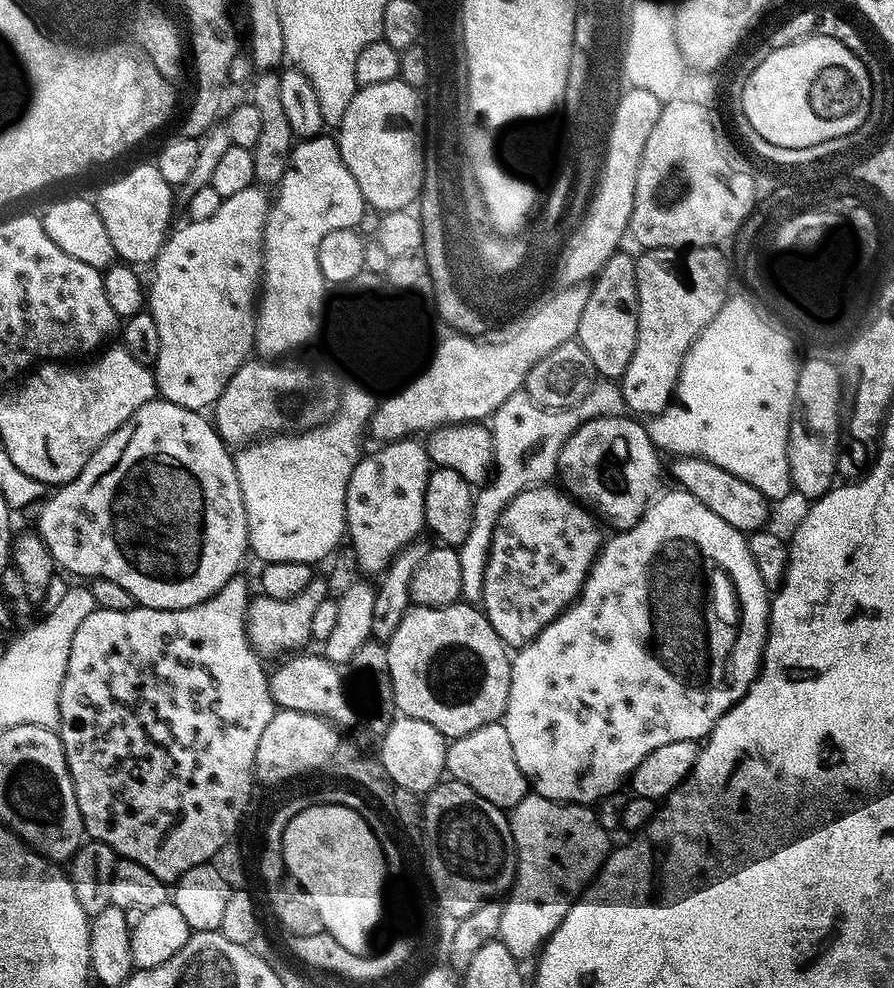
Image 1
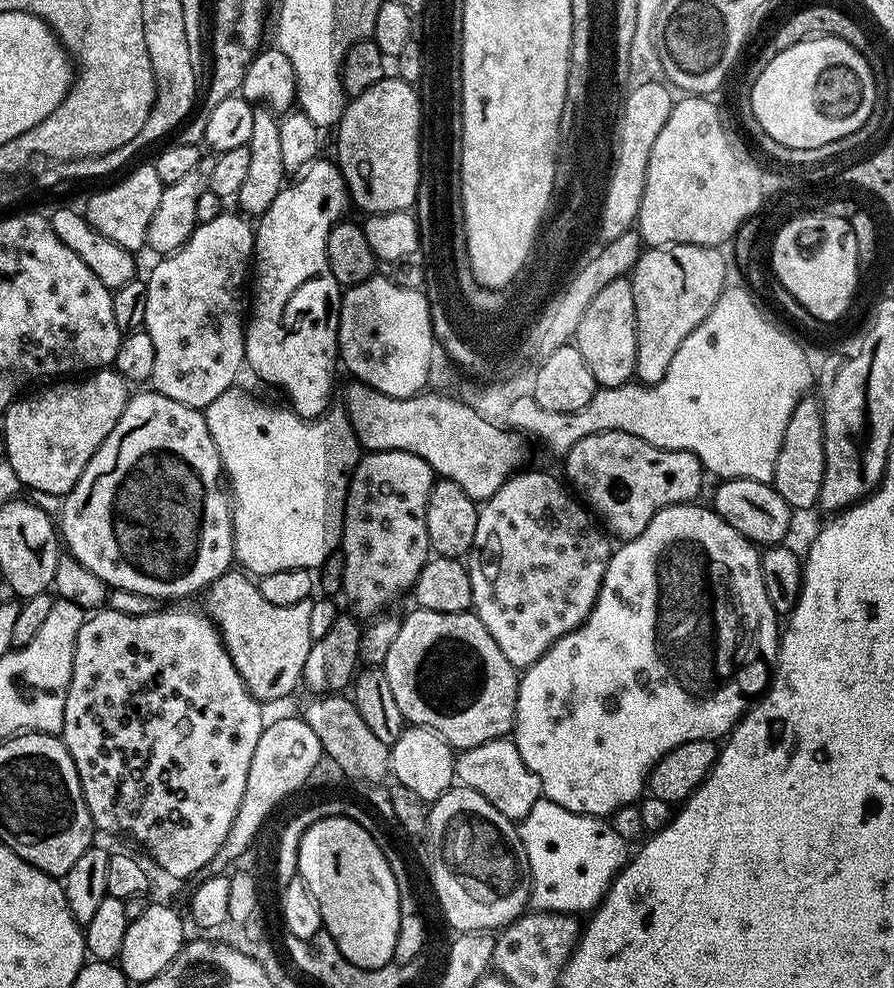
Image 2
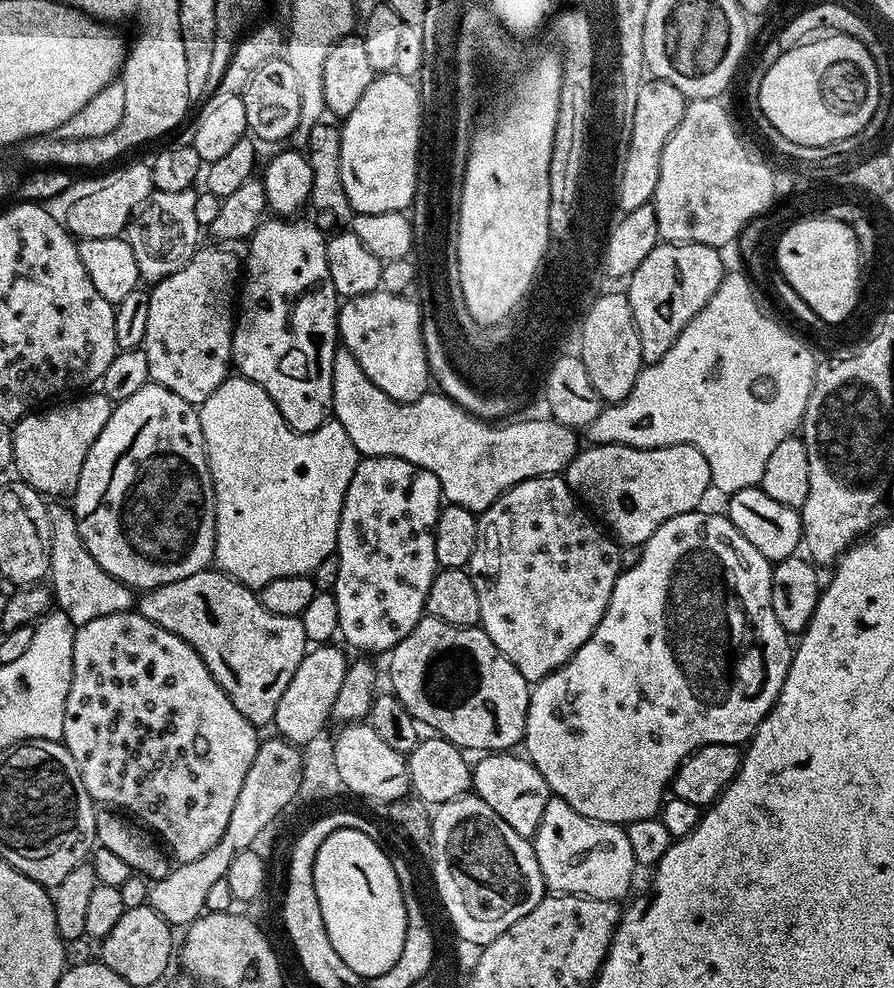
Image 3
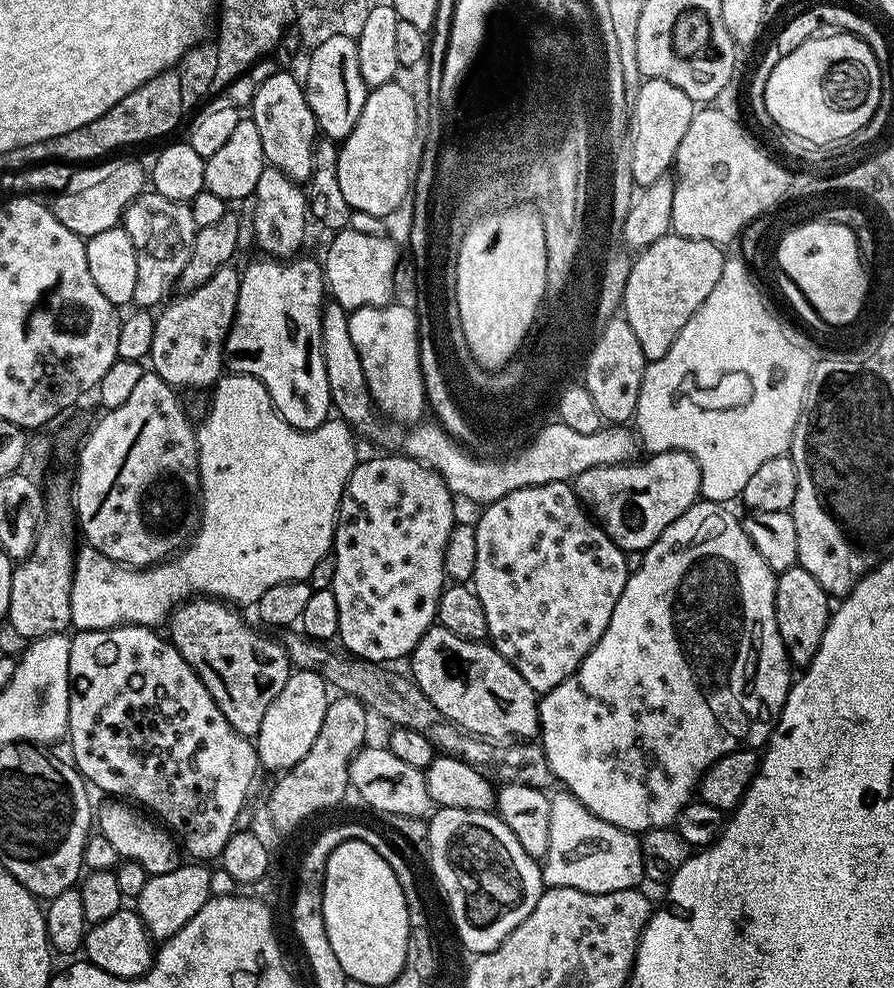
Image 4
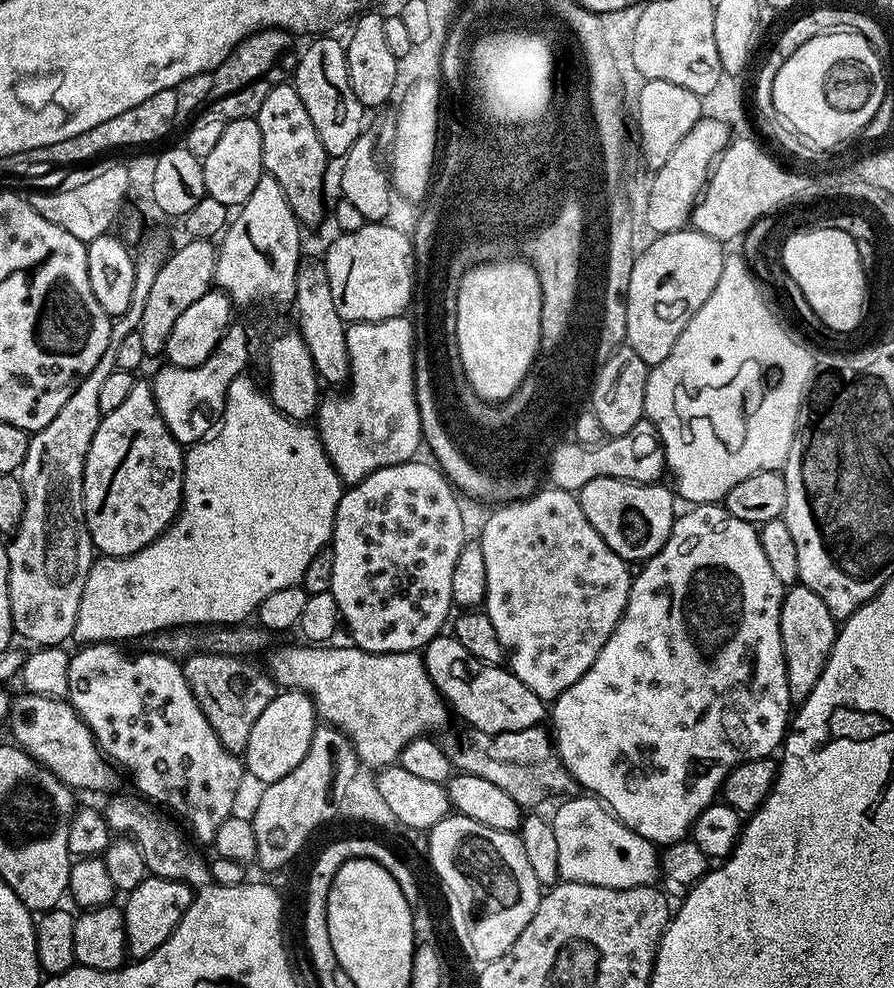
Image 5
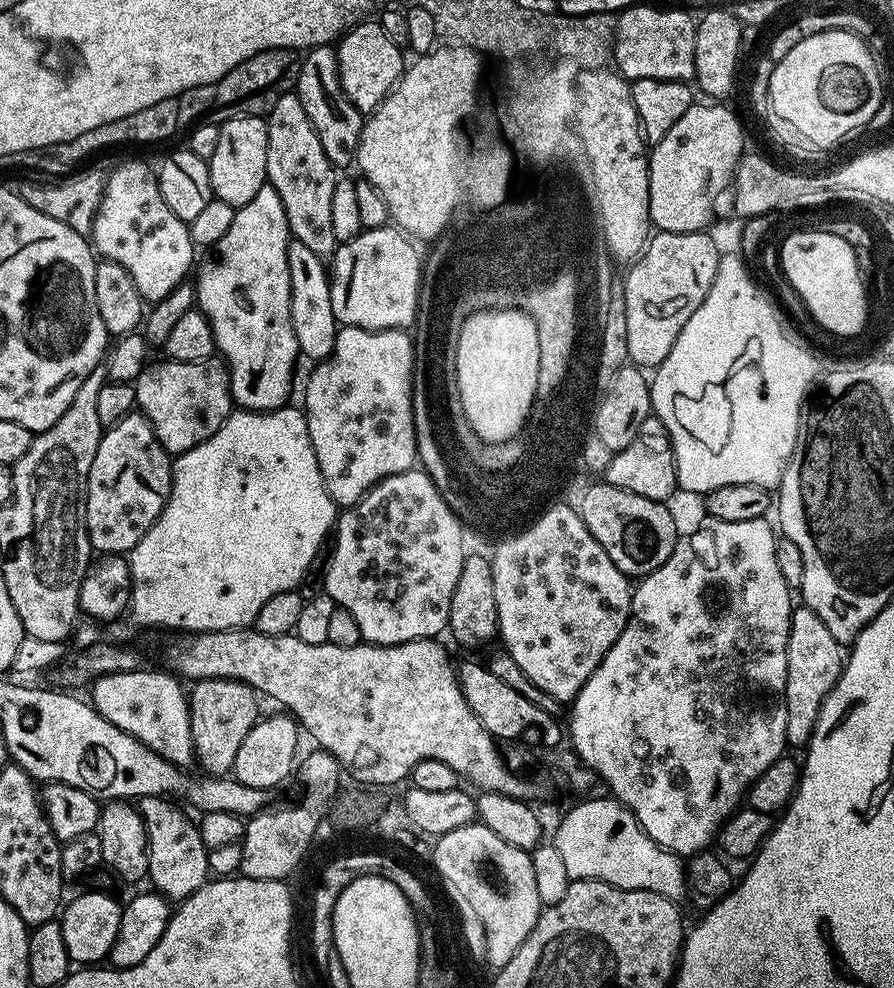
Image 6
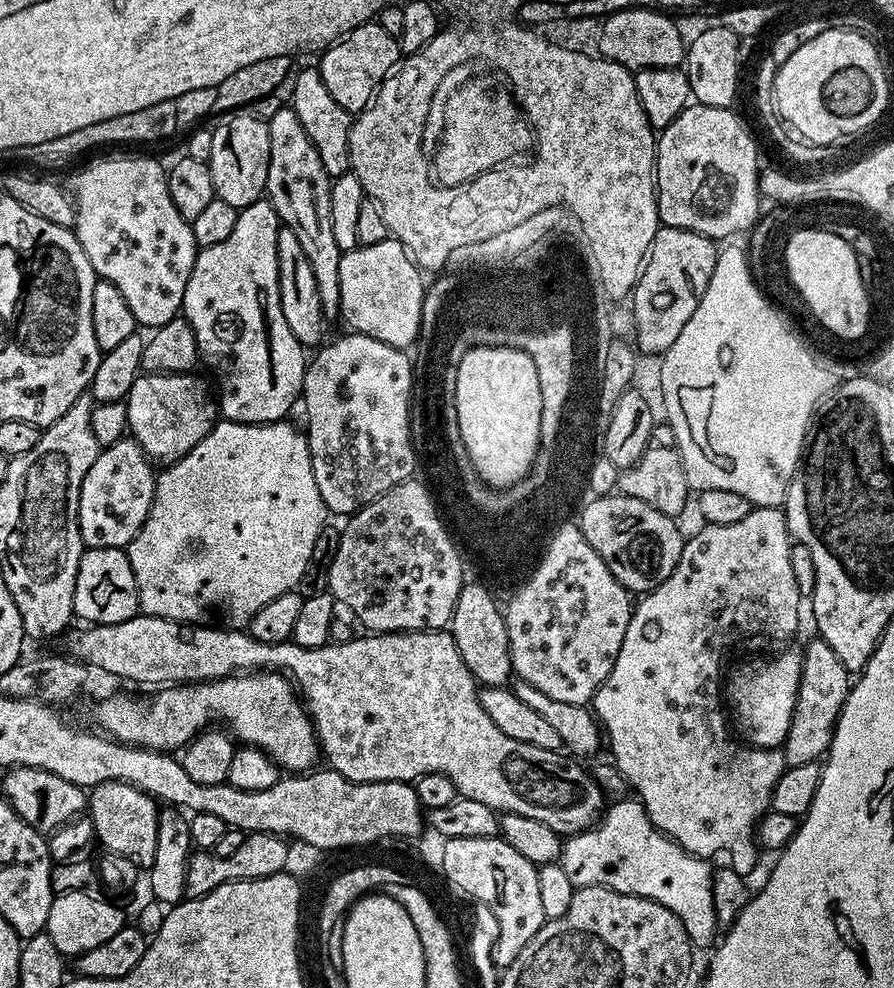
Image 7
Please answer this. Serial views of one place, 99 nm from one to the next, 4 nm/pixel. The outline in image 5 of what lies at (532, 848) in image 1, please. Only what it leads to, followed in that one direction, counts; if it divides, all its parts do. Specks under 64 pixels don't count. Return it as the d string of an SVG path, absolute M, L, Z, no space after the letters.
M591 795L573 796L565 799L561 804L564 805L550 816L554 838L558 842L558 870L561 881L573 880L607 888L637 888L643 884L652 886L657 883L657 873L660 870L657 845L642 838L637 832L631 832L618 817L606 814L604 805Z

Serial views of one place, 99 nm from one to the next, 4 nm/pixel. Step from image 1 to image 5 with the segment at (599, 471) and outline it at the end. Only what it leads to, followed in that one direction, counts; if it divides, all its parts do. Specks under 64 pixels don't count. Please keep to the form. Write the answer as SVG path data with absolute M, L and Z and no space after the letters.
M594 478L594 482L586 482L586 486L580 488L578 499L582 514L586 514L590 526L602 534L602 542L606 542L614 554L629 562L643 562L658 554L672 533L678 509L672 505L673 489L669 485L668 488L664 482L635 484L618 478Z

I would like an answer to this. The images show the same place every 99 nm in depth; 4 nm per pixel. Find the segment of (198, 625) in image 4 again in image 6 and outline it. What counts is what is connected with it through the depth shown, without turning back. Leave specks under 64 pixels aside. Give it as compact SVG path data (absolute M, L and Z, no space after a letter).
M222 678L195 681L187 697L195 763L200 763L209 776L229 775L246 734L250 734L257 720L261 719L261 697L249 684Z

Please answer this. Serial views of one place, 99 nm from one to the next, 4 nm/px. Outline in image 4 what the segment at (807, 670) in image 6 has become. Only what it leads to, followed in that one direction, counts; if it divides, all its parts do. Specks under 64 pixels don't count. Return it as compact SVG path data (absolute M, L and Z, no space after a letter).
M797 566L777 575L774 606L778 634L782 638L784 649L788 651L788 659L793 665L806 666L812 661L814 654L818 654L822 646L822 634L826 634L830 615L828 603L830 603L828 592L822 590L822 586L818 586L810 570Z

